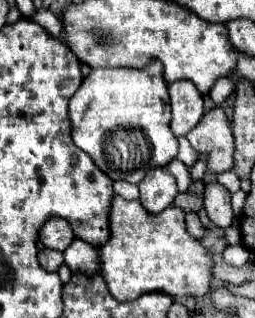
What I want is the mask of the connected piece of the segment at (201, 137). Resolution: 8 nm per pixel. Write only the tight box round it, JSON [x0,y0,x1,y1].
[187,108,235,174]

